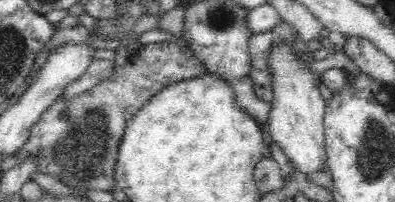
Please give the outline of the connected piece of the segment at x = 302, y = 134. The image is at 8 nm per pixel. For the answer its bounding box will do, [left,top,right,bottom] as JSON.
[267,43,327,177]

